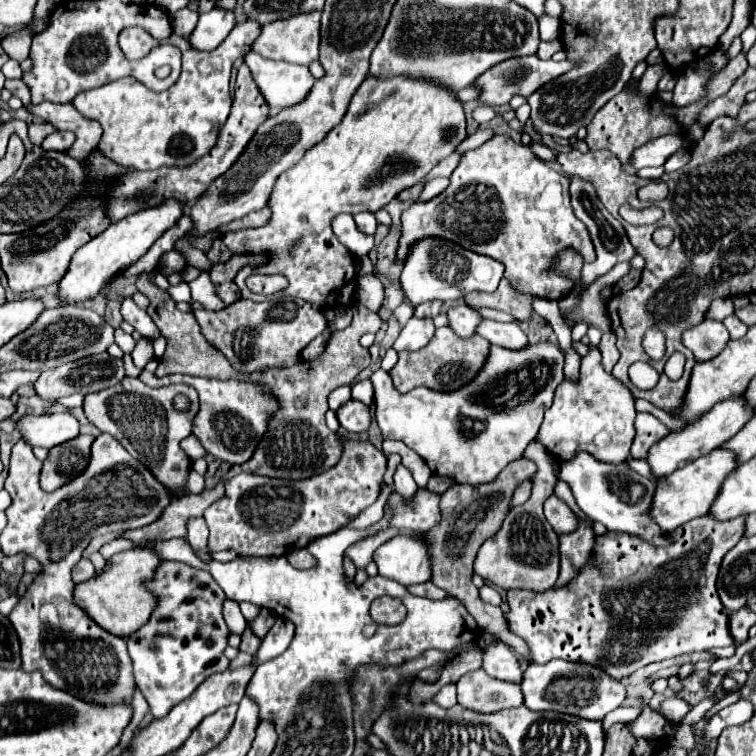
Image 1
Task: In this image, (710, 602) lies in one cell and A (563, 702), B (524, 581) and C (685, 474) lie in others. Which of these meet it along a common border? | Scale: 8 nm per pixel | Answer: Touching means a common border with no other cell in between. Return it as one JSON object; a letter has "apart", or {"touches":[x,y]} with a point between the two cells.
{"A":{"touches":[579,662]},"B":{"touches":[531,590]},"C":{"touches":[687,521]}}

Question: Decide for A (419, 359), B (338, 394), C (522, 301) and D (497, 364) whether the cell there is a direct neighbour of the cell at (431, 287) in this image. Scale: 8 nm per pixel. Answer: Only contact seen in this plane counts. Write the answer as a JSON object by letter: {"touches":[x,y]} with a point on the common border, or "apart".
{"A":"apart","B":"apart","C":{"touches":[483,292]},"D":"apart"}

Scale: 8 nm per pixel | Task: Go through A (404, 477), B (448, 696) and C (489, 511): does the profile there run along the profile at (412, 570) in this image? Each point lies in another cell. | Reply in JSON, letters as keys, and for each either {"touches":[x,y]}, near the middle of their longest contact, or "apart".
{"A":"apart","B":"apart","C":{"touches":[430,555]}}

